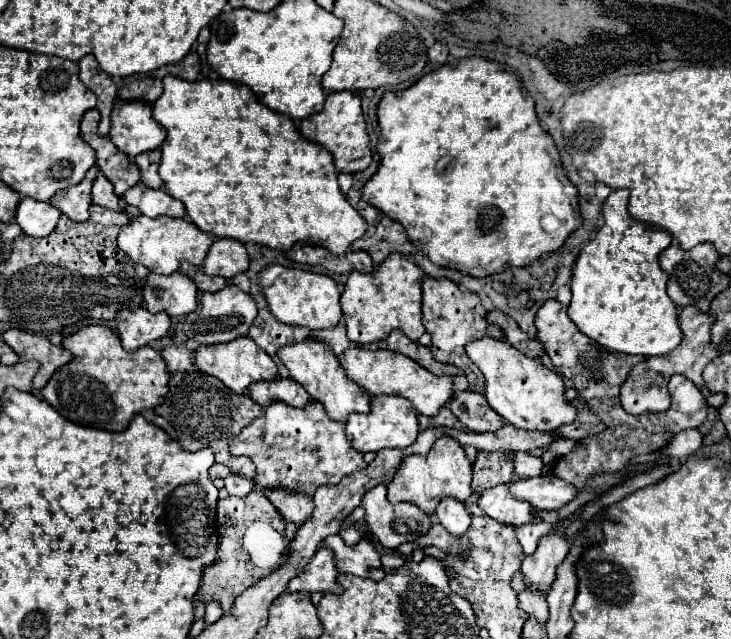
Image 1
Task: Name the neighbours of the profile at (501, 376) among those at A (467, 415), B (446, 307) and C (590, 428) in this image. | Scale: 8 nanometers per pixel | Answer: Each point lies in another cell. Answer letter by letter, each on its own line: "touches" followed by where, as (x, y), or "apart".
A: touches (492, 407)
B: touches (474, 362)
C: touches (571, 421)

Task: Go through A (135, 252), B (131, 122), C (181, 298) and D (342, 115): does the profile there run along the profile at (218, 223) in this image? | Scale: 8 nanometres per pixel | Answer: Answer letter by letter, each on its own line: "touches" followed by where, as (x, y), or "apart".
A: touches (199, 227)
B: touches (160, 125)
C: apart
D: touches (320, 145)

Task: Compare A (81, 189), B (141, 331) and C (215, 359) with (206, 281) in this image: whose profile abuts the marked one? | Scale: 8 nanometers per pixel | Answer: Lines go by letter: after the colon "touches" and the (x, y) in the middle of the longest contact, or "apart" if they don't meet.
A: apart
B: apart
C: apart

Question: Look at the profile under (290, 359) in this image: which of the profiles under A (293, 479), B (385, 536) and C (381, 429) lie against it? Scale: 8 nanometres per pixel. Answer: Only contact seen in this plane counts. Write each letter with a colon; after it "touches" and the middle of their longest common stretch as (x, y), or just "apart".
A: touches (326, 411)
B: apart
C: touches (361, 412)

